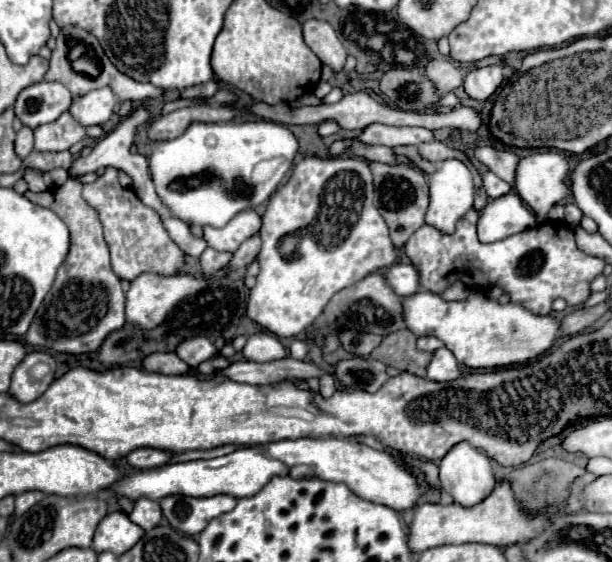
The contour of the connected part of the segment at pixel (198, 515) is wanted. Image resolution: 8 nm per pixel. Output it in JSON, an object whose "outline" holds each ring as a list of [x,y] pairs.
{"outline":[[[167,495],[159,503],[171,527],[185,535],[197,535],[207,527],[209,519],[229,513],[237,505],[237,499],[233,495],[211,495],[205,499]]]}

